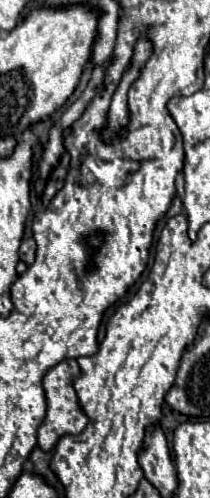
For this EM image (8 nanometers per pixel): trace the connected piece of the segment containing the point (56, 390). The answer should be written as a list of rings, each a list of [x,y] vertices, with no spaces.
[[[68,358],[68,360],[62,360],[60,364],[56,364],[54,368],[50,368],[44,376],[44,392],[46,392],[46,400],[48,400],[48,416],[44,418],[42,426],[38,428],[38,448],[42,448],[44,452],[50,452],[56,442],[66,436],[66,434],[80,434],[84,428],[86,428],[86,414],[80,410],[78,406],[78,398],[74,394],[74,388],[72,388],[72,380],[80,374],[80,368],[76,364],[74,358]]]

